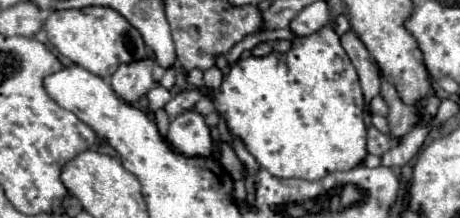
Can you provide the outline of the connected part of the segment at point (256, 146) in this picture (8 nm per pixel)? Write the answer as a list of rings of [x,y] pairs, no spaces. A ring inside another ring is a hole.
[[[330,25],[322,27],[314,35],[296,37],[286,53],[272,51],[264,57],[250,55],[236,61],[212,95],[216,113],[226,121],[230,133],[240,137],[260,167],[276,177],[320,181],[328,173],[350,171],[362,165],[368,155],[360,81],[354,65],[340,45],[338,33]]]

